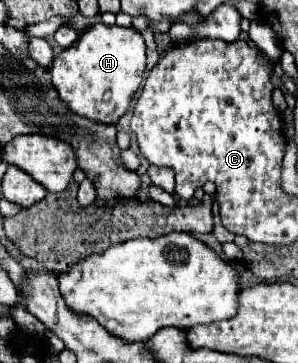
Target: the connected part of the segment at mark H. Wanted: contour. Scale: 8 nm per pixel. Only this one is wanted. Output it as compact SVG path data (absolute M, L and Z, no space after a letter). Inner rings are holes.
M93 24L73 46L51 62L51 80L59 98L79 116L95 122L115 124L129 108L145 72L145 42L135 28Z

